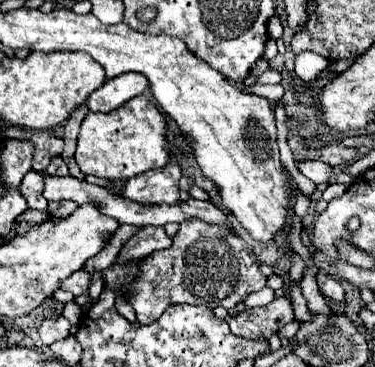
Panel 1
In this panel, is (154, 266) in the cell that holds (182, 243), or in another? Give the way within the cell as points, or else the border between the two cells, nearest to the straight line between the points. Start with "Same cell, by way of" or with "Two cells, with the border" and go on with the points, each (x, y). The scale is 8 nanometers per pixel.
Same cell, by way of (170, 253)

